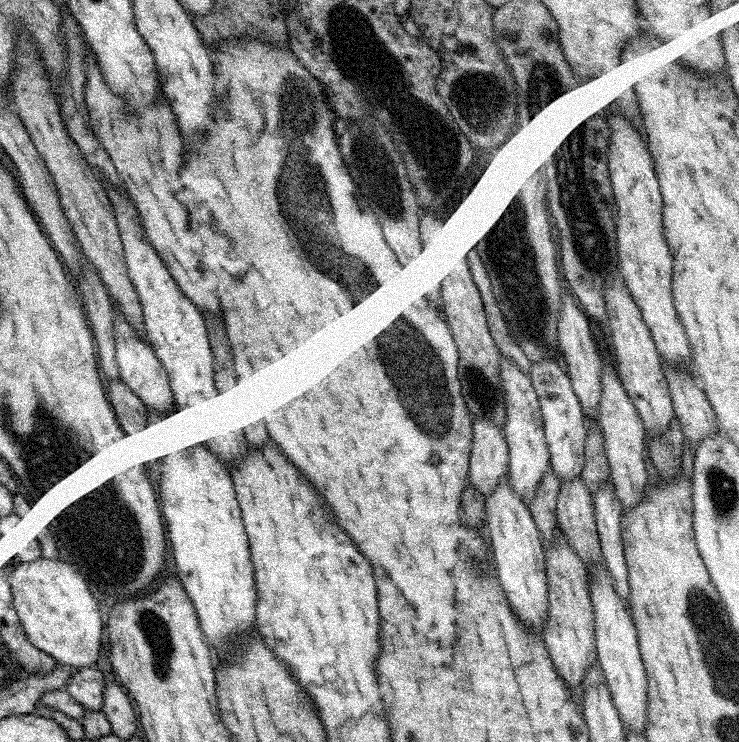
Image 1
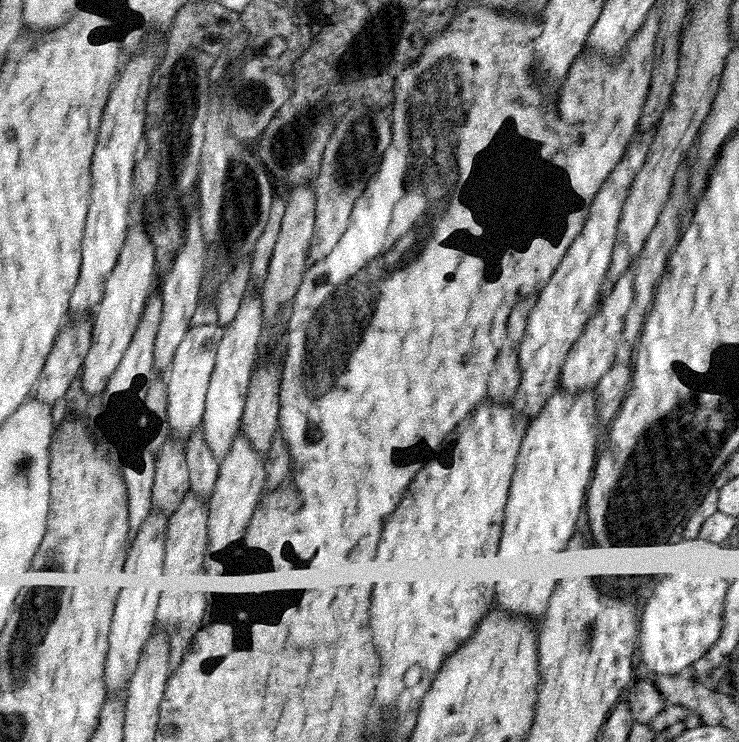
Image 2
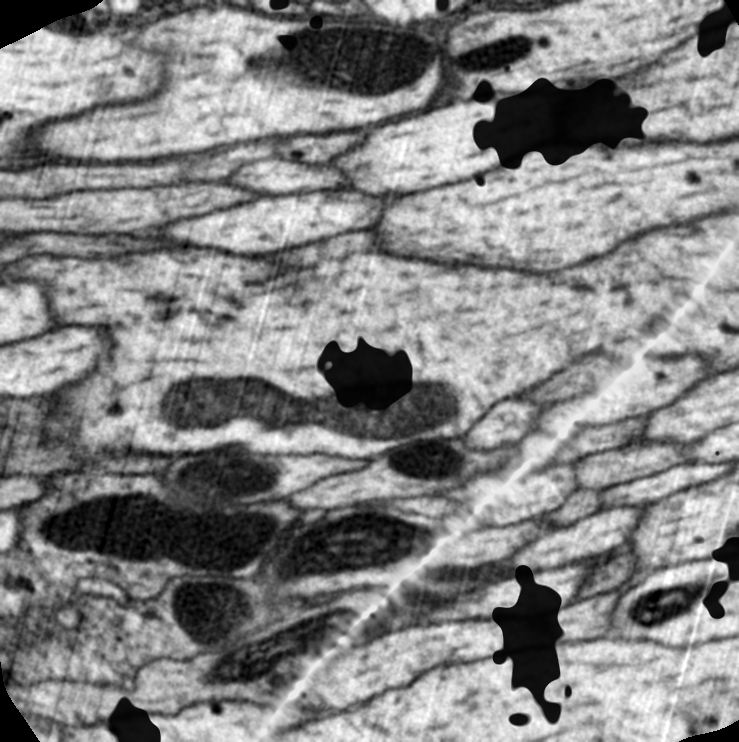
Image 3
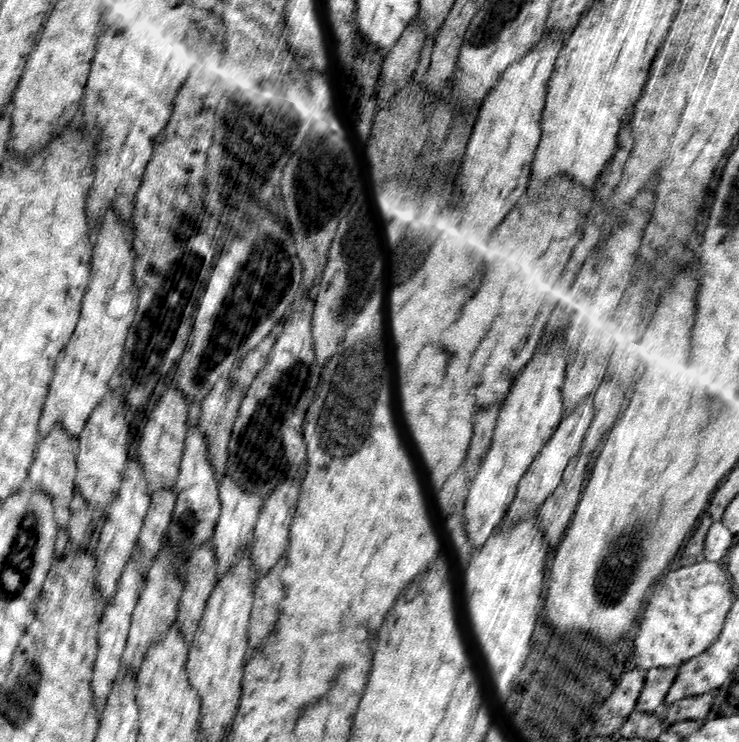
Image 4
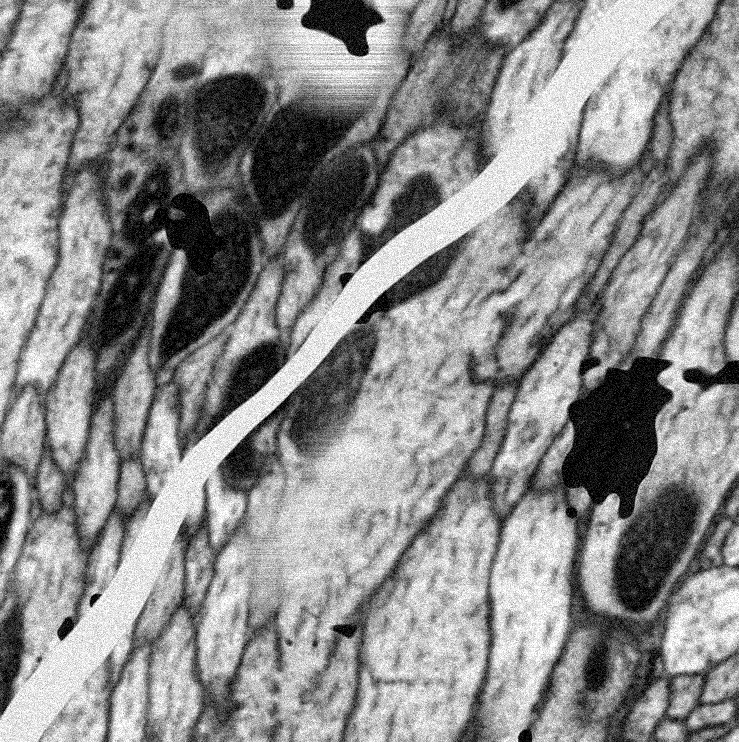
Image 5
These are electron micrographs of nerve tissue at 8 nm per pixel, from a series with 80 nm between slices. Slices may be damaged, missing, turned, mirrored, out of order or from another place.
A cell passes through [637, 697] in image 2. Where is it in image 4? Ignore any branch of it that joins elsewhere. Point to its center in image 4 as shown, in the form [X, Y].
[657, 684]

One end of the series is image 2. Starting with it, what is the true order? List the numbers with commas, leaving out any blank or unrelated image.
2, 1, 3, 5, 4

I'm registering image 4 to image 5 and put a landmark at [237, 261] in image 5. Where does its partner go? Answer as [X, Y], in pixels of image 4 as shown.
[276, 271]

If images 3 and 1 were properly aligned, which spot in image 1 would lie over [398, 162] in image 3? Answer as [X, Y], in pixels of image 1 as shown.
[209, 519]

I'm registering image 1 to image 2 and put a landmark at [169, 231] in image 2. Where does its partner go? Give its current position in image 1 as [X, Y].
[581, 261]

